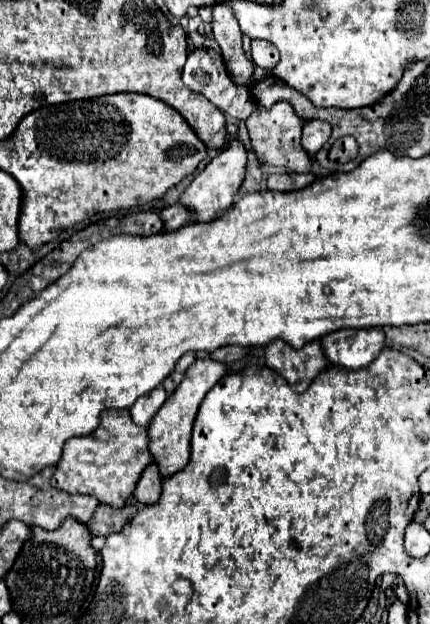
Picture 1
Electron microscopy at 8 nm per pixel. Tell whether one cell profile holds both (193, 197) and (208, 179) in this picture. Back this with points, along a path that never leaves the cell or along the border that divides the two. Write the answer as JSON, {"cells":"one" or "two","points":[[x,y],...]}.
{"cells":"one","points":[[197,198]]}

